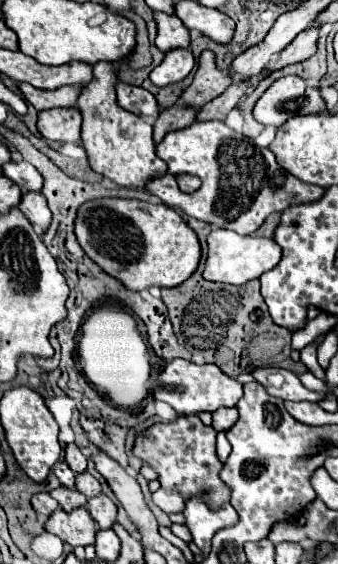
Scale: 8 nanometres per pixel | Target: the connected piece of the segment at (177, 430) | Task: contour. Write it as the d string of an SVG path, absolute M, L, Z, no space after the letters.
M179 415L171 423L155 423L149 429L139 431L135 437L133 455L153 467L163 489L177 491L185 501L189 501L189 497L201 497L209 509L219 509L219 505L229 503L231 489L219 477L223 461L215 451L215 435L217 431L211 425L205 425L197 415Z

